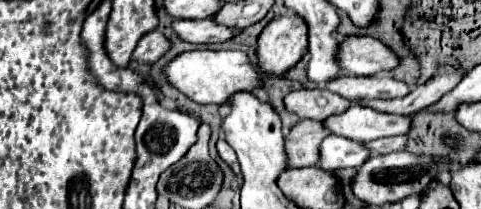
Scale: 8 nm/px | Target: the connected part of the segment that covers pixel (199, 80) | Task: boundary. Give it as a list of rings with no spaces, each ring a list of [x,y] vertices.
[[[190,50],[174,56],[164,66],[166,80],[198,104],[224,104],[230,94],[238,90],[256,90],[260,88],[260,74],[250,66],[244,52],[238,50]]]

